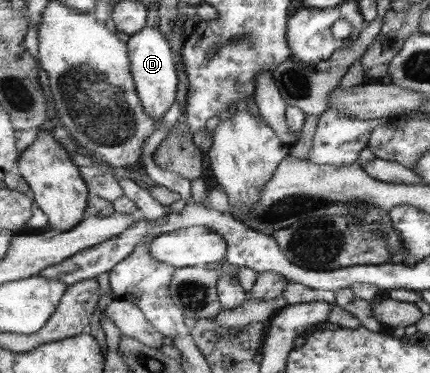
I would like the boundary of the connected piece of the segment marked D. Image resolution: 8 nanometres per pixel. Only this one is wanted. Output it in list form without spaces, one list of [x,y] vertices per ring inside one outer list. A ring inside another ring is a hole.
[[[145,27],[140,34],[131,36],[127,41],[127,47],[132,61],[132,75],[135,77],[137,93],[143,101],[144,110],[153,119],[160,121],[176,100],[177,83],[179,83],[169,41],[161,35],[158,28]]]

